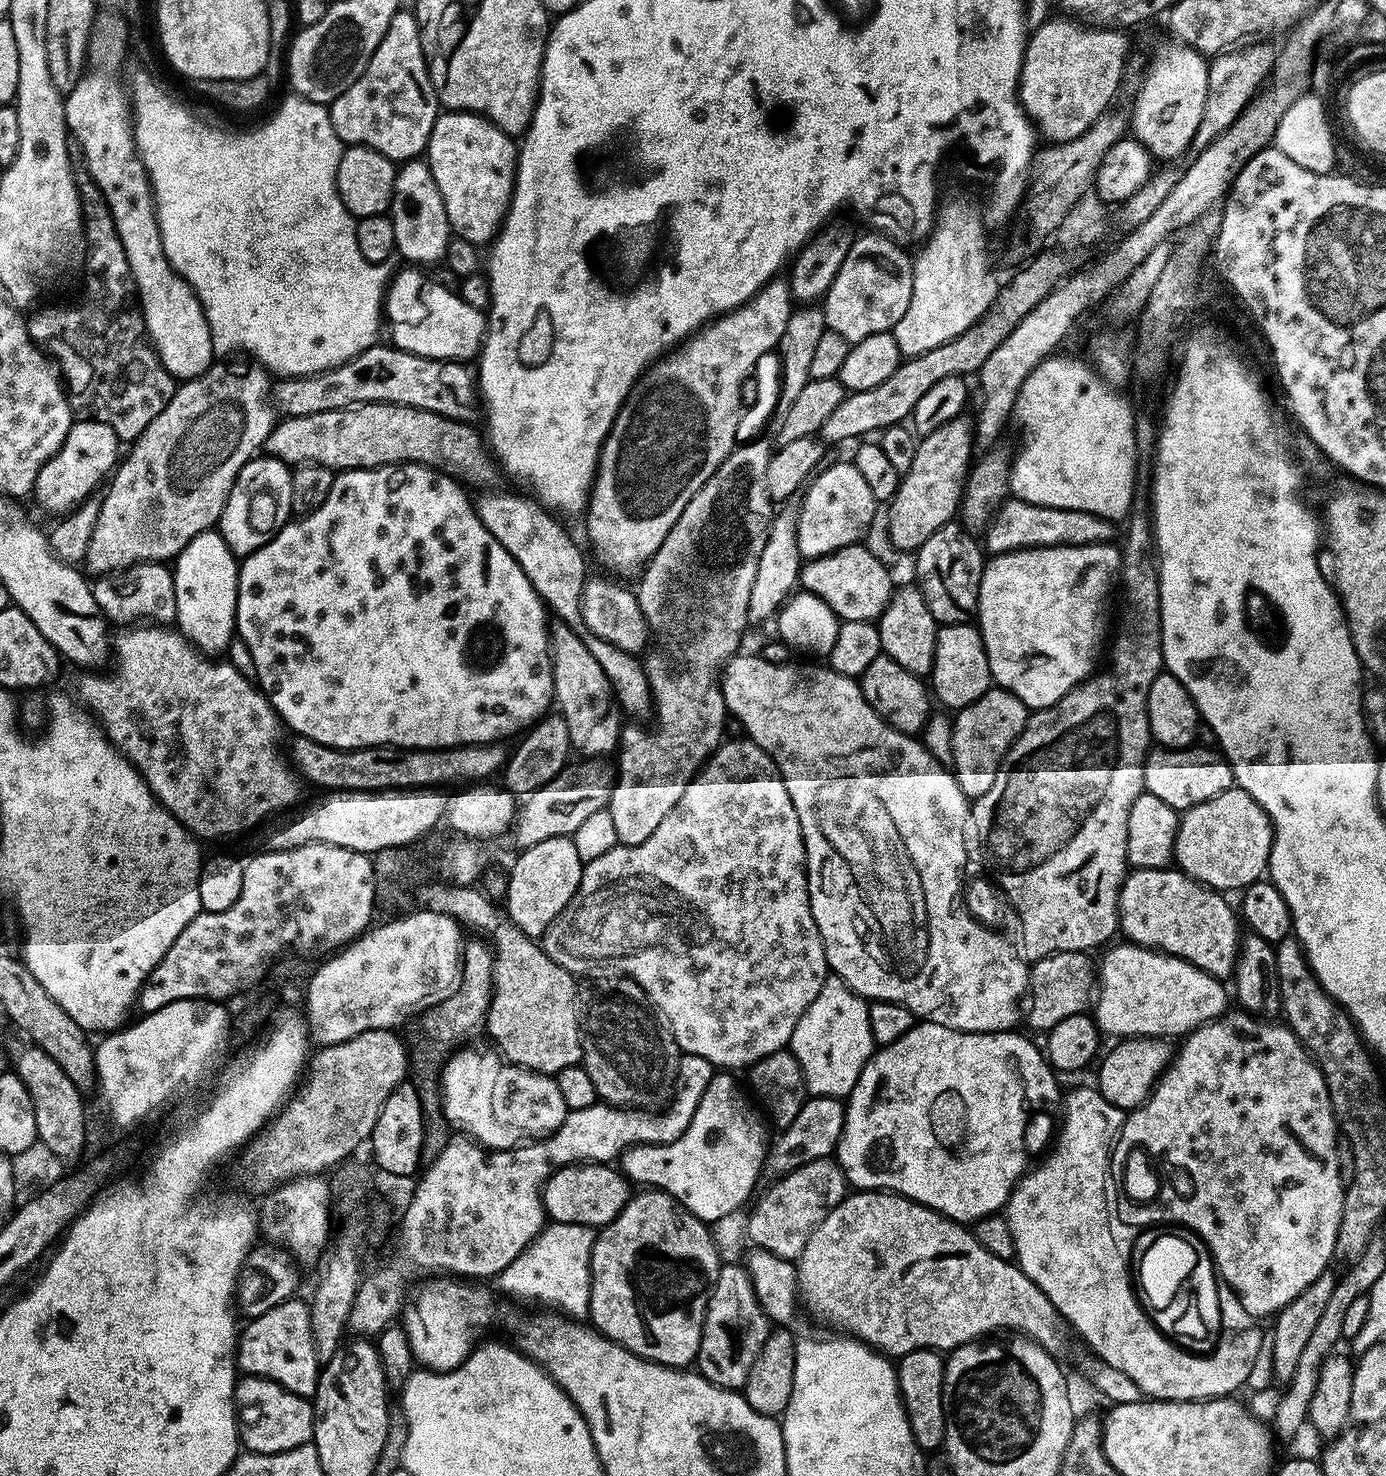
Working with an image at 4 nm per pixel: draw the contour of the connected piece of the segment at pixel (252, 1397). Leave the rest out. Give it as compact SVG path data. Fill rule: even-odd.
M244 1374L236 1381L234 1403L238 1440L247 1451L278 1454L313 1443L316 1410L309 1397L294 1394L273 1380Z

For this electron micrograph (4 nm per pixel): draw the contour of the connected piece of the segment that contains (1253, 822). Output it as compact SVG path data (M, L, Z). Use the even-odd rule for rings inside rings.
M1233 786L1180 816L1174 864L1205 888L1228 894L1231 888L1249 888L1267 873L1271 849L1272 819L1250 794Z

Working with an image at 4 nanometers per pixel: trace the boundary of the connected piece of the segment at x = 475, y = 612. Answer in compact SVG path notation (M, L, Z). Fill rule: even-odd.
M385 464L383 468L350 468L337 475L334 486L330 486L330 495L327 496L326 502L322 502L322 506L285 524L270 542L266 542L249 556L243 557L240 564L238 602L236 603L236 632L239 639L241 636L245 646L248 647L248 656L252 659L253 670L256 671L255 683L264 693L264 697L271 702L276 715L287 727L289 724L293 728L293 733L296 736L305 736L308 740L325 744L331 748L382 748L385 746L394 748L461 748L463 744L495 744L503 741L505 739L503 736L512 736L515 732L523 733L525 729L535 724L549 711L554 700L554 693L552 690L550 628L547 623L544 625L546 605L536 593L531 582L527 580L522 566L499 544L489 530L486 530L486 526L479 520L479 516L473 508L473 501L463 490L465 491L453 477L435 468L427 468L425 464Z

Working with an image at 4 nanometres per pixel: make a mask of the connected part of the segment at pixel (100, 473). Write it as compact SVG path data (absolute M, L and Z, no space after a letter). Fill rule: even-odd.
M77 419L73 423L70 434L66 434L66 442L47 460L38 472L34 497L48 512L67 514L73 508L84 503L93 495L92 492L100 484L100 479L107 477L117 467L116 456L118 441L114 430L97 420Z

